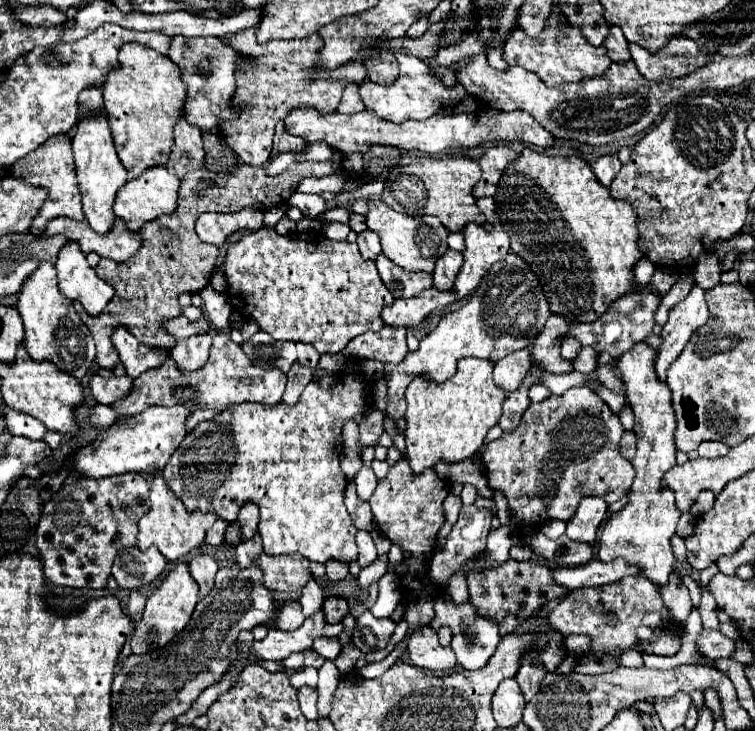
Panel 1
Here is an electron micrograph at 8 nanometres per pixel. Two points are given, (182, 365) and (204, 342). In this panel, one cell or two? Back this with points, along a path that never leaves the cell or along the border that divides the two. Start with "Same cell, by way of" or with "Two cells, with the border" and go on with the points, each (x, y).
Same cell, by way of (195, 359)

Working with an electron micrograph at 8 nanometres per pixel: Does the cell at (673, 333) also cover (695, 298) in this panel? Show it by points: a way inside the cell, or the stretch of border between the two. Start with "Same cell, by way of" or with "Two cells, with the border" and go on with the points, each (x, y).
Same cell, by way of (686, 316)

